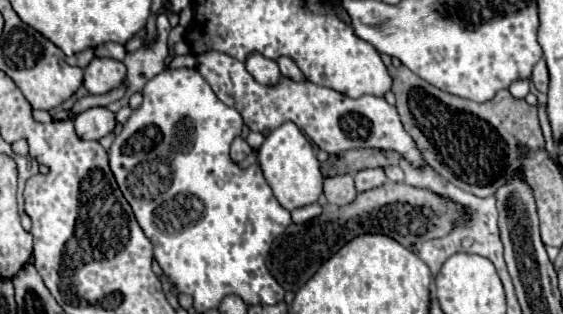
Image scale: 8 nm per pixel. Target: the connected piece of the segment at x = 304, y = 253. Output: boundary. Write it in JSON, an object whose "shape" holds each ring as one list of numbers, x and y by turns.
{"shape":[[385,182,379,188,359,192,351,204,323,210,321,216,305,224,291,224,285,230,285,234,281,234,273,242,267,266,273,278,285,290,297,292,319,270,319,266,327,258,331,258,345,242,349,242,357,234,381,232,401,242,407,248,415,248,425,240,447,236,455,226,465,224,469,218,471,218,471,212,467,212,461,204,453,202,451,198,433,194,427,188,409,186,405,182]]}

